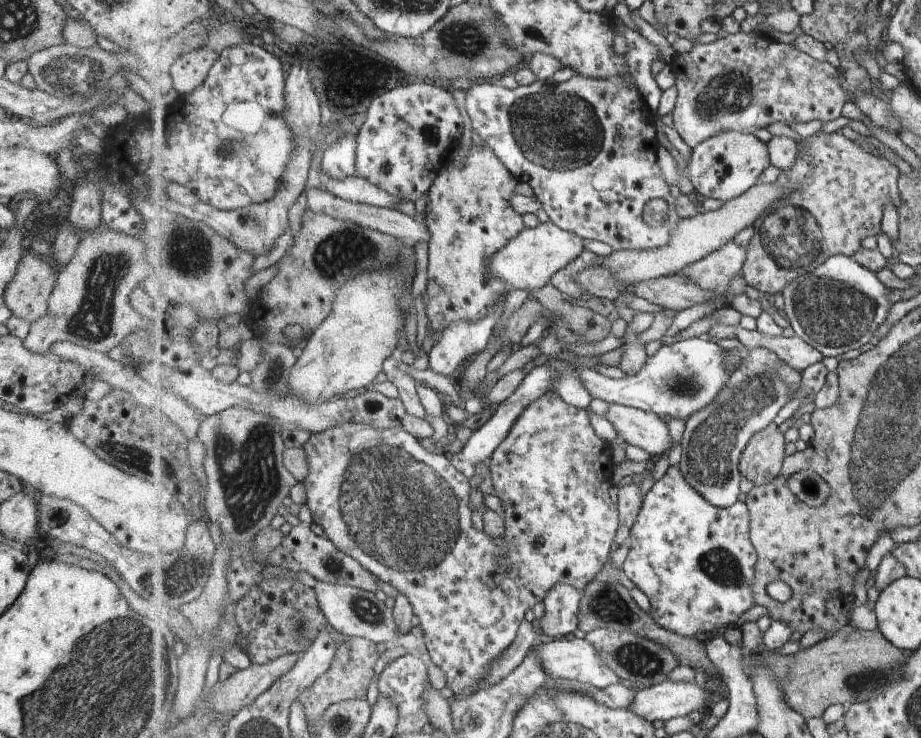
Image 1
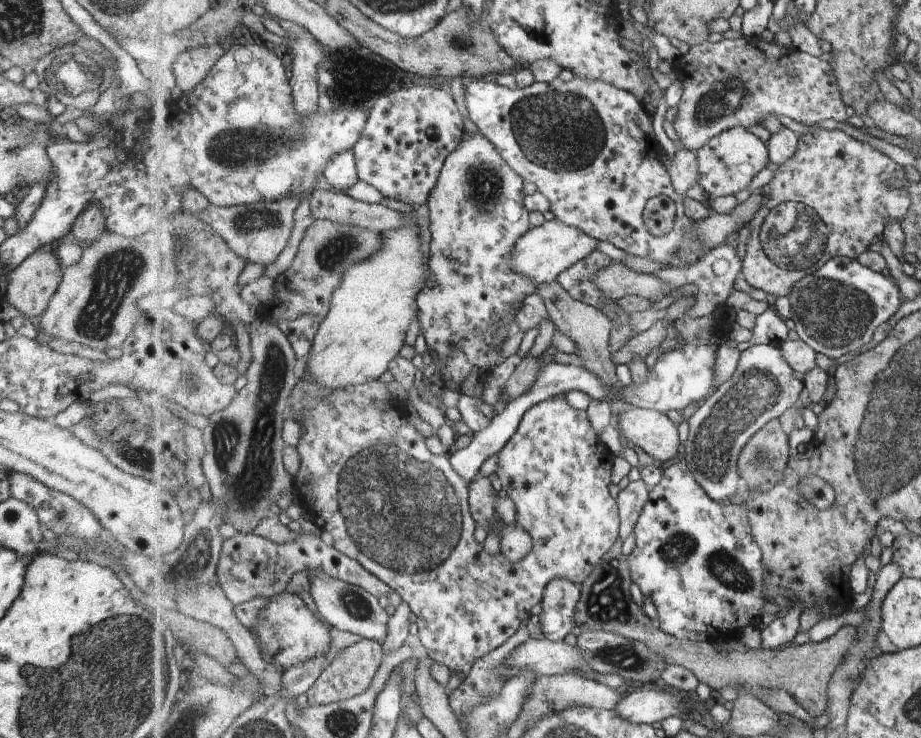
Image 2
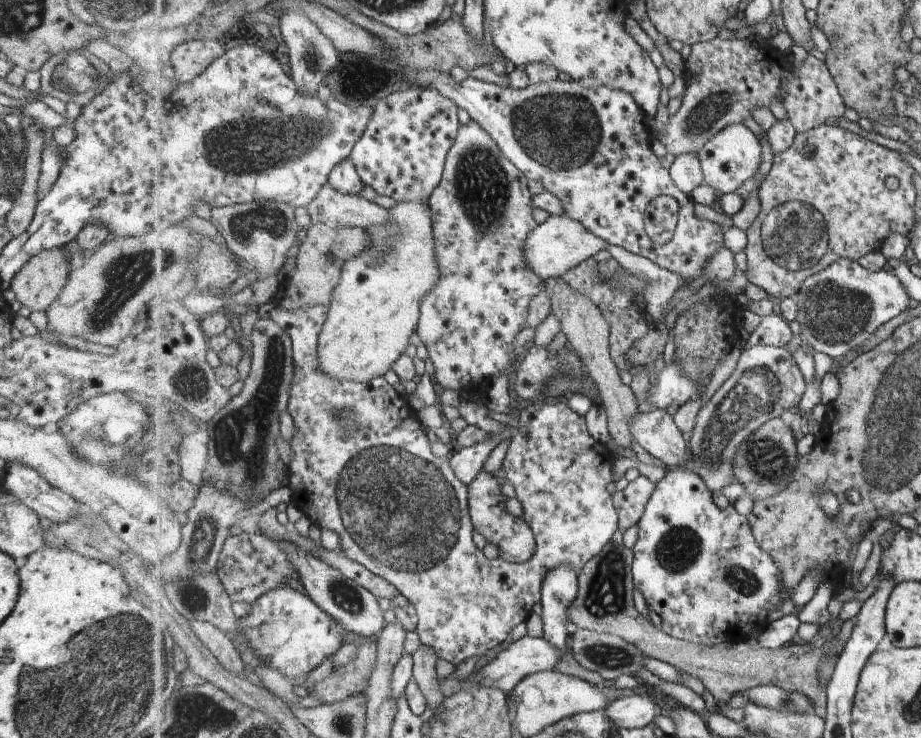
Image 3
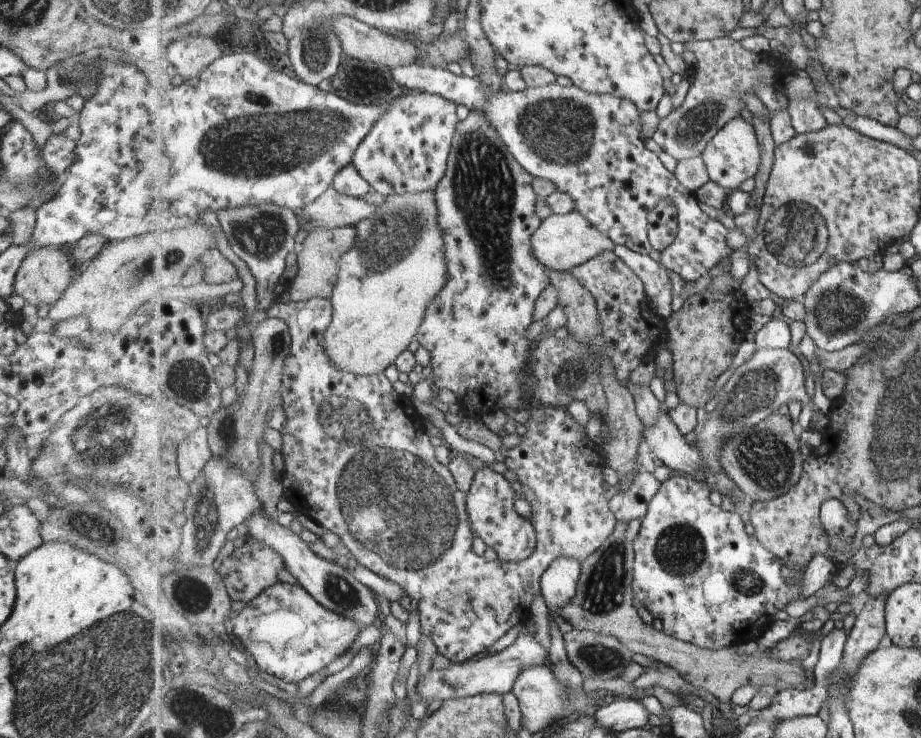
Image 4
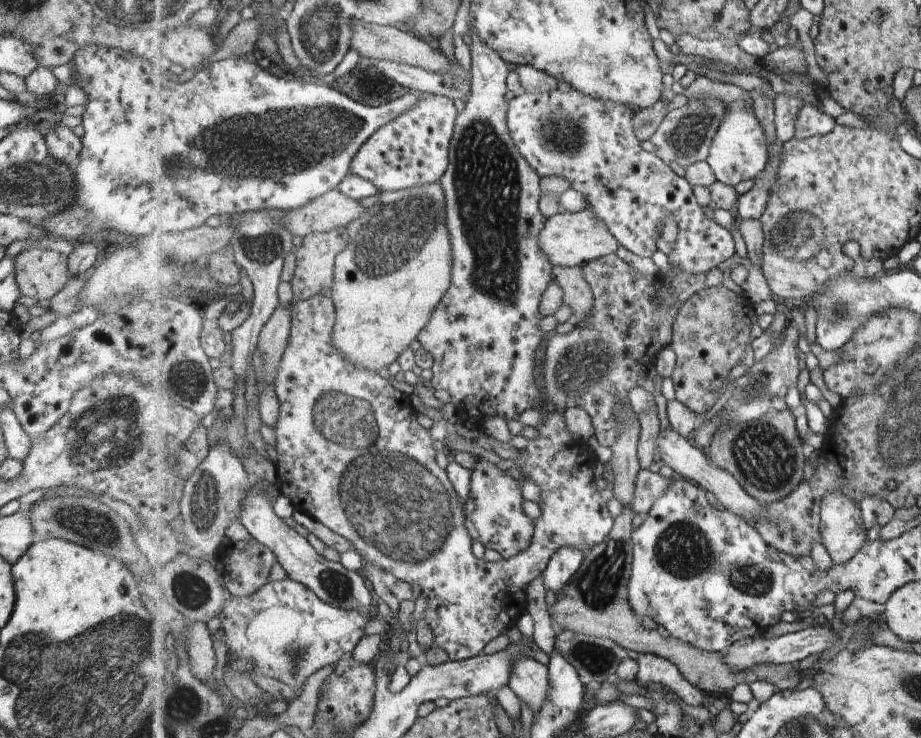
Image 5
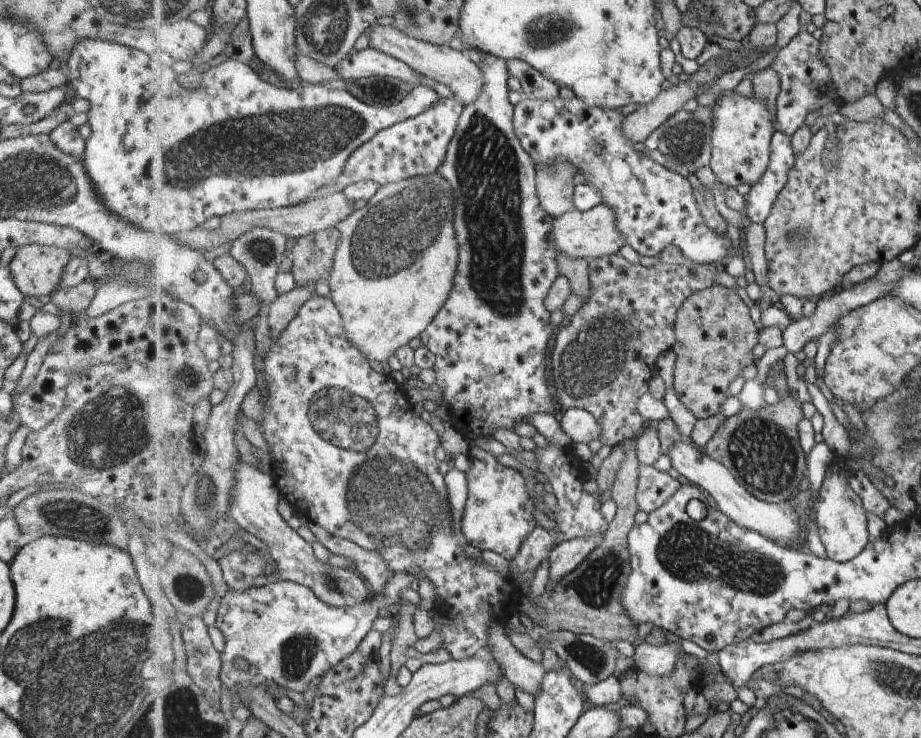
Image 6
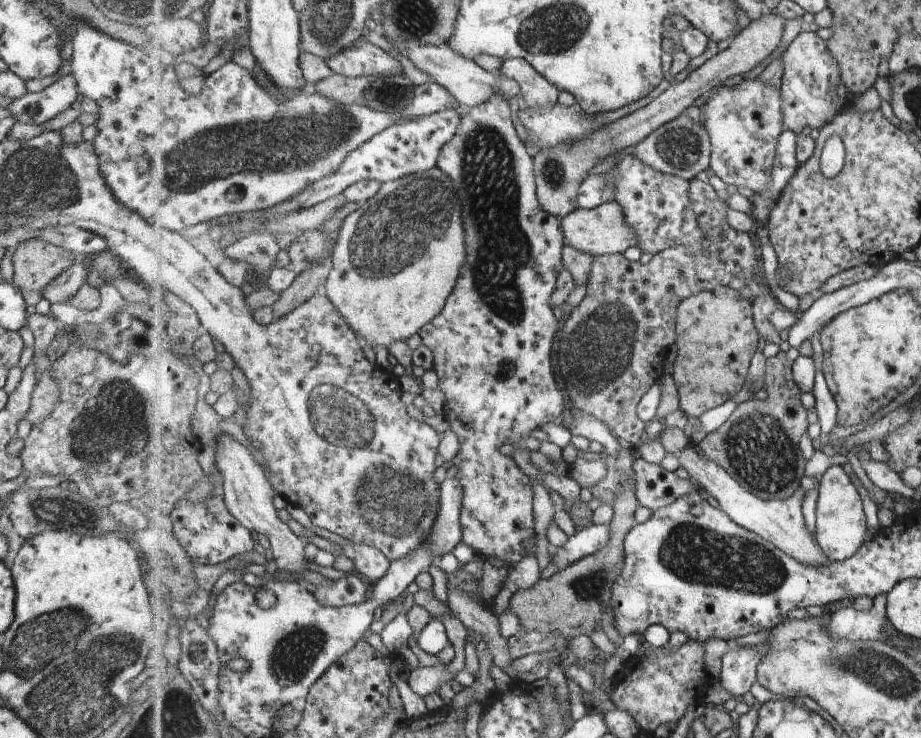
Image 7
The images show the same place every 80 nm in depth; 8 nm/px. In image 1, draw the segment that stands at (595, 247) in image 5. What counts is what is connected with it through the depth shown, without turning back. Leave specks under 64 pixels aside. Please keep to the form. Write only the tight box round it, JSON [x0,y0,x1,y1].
[490,220,585,291]

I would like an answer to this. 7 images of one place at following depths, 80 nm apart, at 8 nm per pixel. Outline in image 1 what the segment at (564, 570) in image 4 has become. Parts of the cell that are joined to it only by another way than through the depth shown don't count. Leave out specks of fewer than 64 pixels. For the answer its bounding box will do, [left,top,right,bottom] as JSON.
[538,584,582,639]

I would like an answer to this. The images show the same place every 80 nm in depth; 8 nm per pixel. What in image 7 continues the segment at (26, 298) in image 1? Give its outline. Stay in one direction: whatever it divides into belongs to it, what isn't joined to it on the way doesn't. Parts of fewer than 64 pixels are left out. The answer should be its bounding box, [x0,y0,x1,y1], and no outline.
[10,239,74,292]

